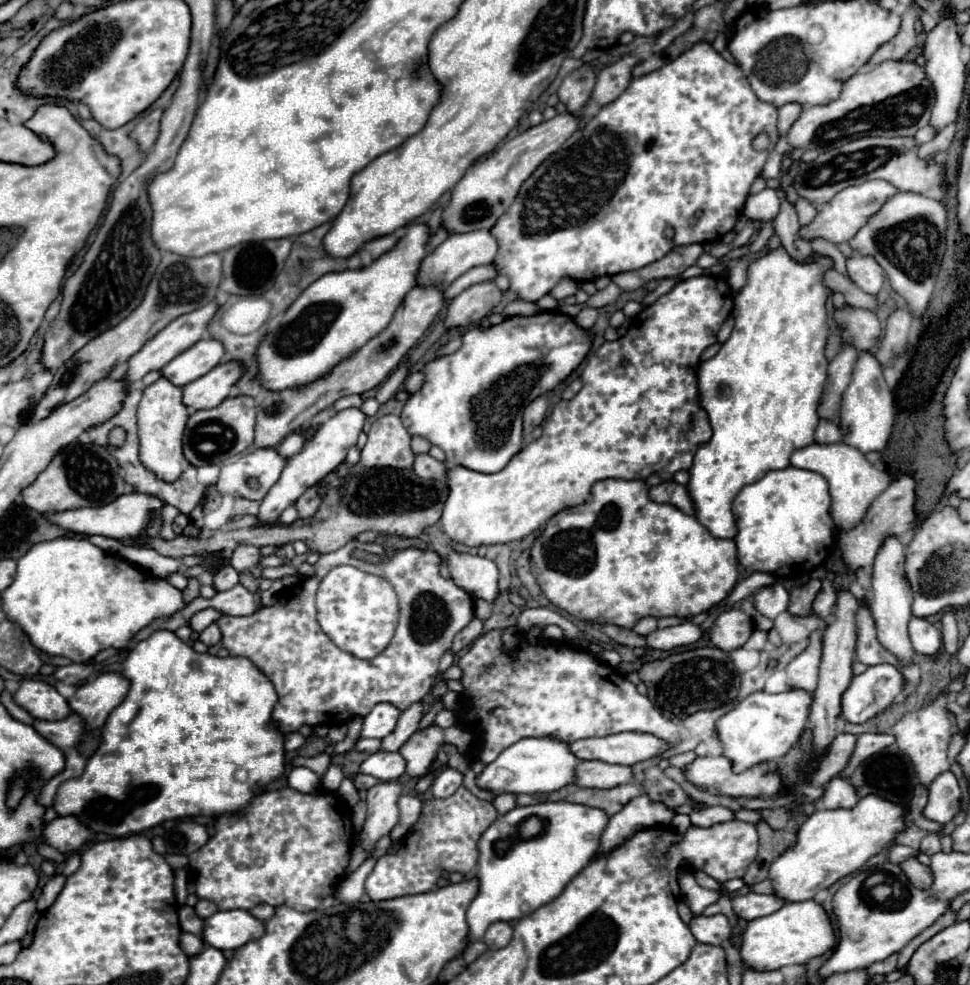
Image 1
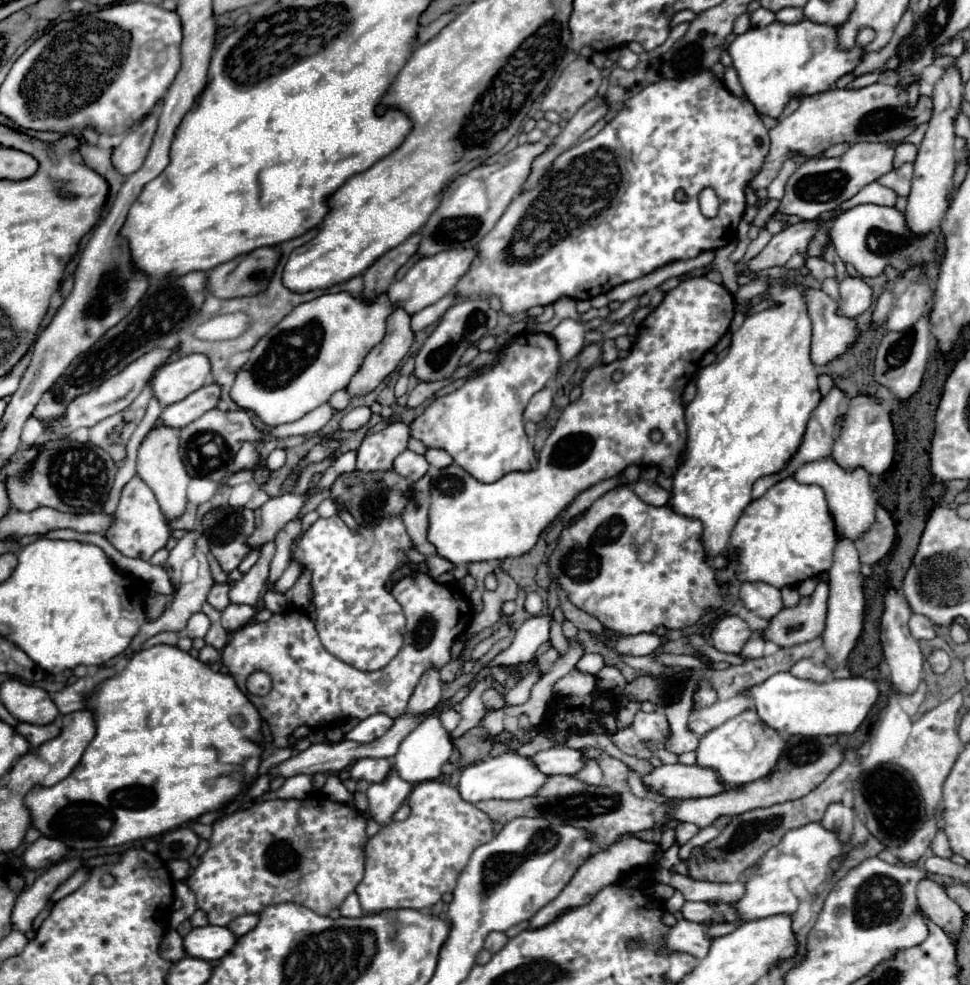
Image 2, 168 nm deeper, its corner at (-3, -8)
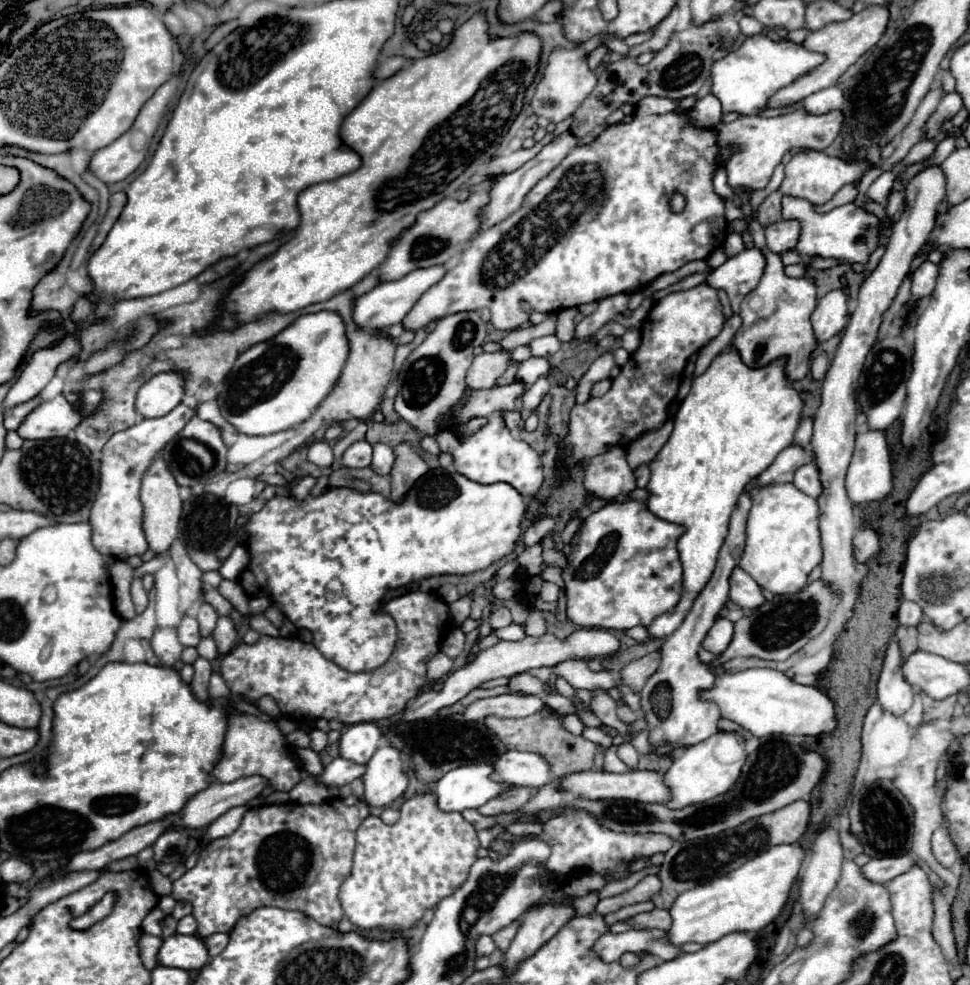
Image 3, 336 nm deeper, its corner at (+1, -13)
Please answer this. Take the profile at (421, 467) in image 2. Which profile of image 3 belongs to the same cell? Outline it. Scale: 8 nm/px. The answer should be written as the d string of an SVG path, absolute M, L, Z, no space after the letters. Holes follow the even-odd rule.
M374 444L374 458L372 458L372 470L376 474L388 476L394 466L394 450L386 444Z

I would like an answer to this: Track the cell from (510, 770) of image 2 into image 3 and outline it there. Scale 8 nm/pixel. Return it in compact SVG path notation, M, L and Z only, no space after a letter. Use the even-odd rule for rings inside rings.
M492 764L460 766L434 782L430 790L438 794L440 810L462 812L466 808L478 808L490 798L498 798L498 794L510 790L512 786L506 786L506 782L494 782L490 778L492 768Z

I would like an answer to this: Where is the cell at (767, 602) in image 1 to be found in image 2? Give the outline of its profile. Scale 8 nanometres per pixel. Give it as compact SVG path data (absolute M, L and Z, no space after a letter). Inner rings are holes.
M788 477L770 487L758 501L752 501L744 509L728 545L730 551L740 551L736 577L740 581L756 581L742 583L742 603L758 617L774 617L774 613L782 609L778 589L798 585L810 577L826 573L830 569L834 541L834 519L830 517L824 493L818 485L802 485L794 477Z

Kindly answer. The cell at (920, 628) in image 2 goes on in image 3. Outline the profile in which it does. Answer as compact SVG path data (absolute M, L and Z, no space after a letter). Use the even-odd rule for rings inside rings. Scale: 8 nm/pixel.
M902 602L900 610L898 610L898 622L906 628L910 626L918 626L918 622L922 622L922 608L914 602Z

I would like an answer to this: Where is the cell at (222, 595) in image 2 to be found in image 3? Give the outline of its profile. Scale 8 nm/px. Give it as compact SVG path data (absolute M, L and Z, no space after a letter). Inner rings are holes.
M202 602L196 618L198 618L198 622L200 622L200 634L202 634L202 636L212 634L214 626L216 626L216 620L218 620L218 614L216 614L216 610L214 610L208 602Z

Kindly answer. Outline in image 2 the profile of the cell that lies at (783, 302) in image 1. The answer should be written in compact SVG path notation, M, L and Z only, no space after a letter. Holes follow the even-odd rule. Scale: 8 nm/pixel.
M772 283L768 293L780 307L744 319L742 327L732 333L730 345L716 355L716 361L696 373L696 397L686 407L688 439L672 475L670 507L678 515L702 521L700 541L706 557L726 553L732 529L744 507L752 501L752 483L758 477L784 469L794 449L798 449L798 441L802 441L810 413L820 403L818 373L810 361L810 317L802 301L802 291L790 283Z

